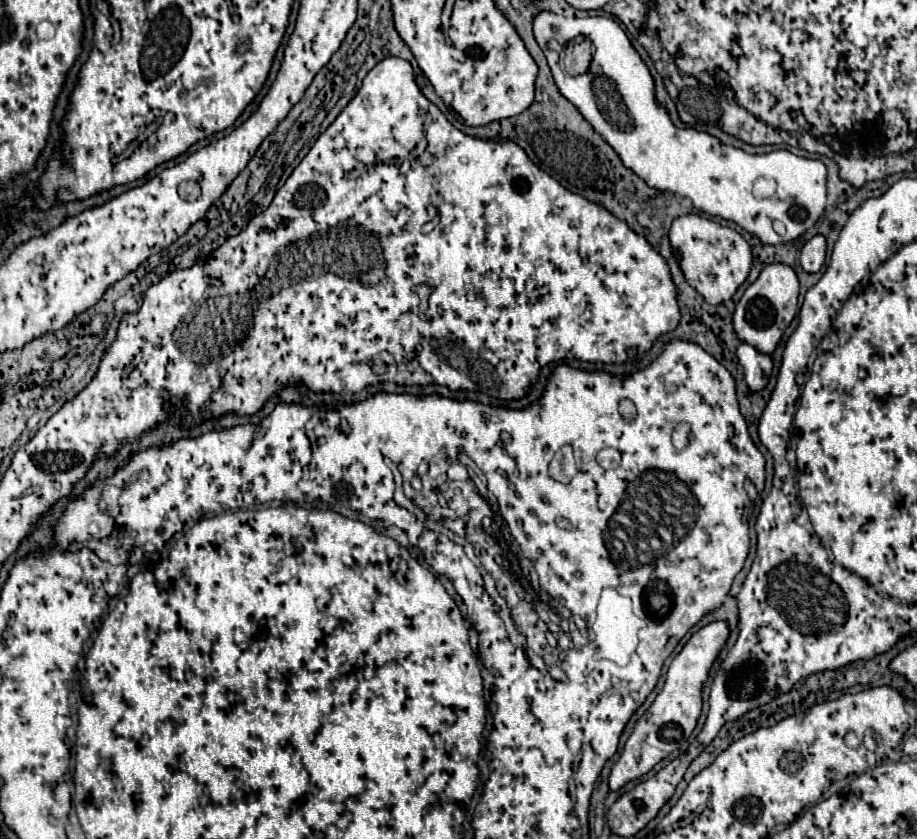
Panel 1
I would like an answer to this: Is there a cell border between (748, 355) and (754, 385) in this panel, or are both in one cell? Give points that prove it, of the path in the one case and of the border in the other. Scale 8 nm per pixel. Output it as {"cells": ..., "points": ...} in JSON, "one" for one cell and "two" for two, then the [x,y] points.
{"cells":"one","points":[[751,370]]}

